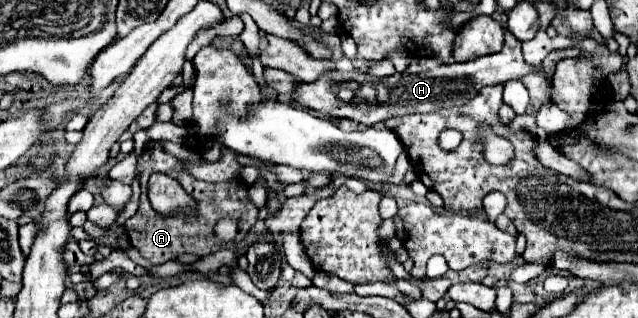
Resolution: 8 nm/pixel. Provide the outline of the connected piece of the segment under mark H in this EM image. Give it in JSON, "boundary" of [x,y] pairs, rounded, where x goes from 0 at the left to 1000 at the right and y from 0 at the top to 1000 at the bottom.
{"boundary":[[[793,94],[790,151],[781,170],[746,182],[724,201],[690,201],[680,182],[646,182],[646,201],[636,226],[621,226],[608,245],[589,245],[567,226],[511,226],[502,233],[492,258],[464,258],[458,314],[473,327],[483,346],[517,371],[542,371],[558,390],[586,396],[618,365],[636,365],[649,352],[677,352],[683,340],[708,340],[737,314],[752,277],[793,264],[799,252],[818,252],[824,233],[850,226],[821,195],[818,132]]]}

